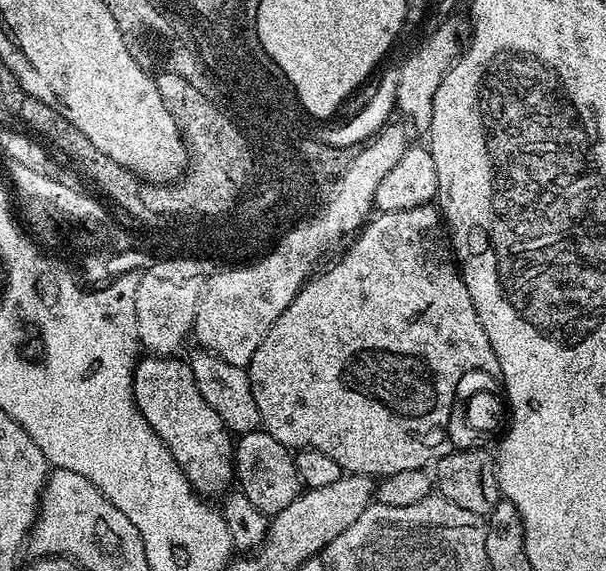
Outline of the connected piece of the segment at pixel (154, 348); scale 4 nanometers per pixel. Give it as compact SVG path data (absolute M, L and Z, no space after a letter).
M155 260L154 265L148 267L138 278L136 287L136 331L138 332L139 346L147 354L156 357L172 357L179 351L178 348L185 343L186 337L191 336L194 324L190 317L194 316L194 301L198 295L199 285L202 285L204 276L204 265L195 264L193 261L170 262L161 264Z

